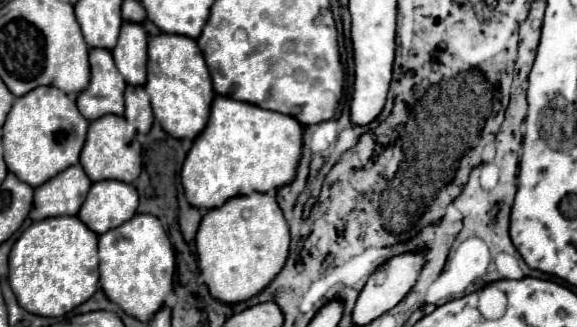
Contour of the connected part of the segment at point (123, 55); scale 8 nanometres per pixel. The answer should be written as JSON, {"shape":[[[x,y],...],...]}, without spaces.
{"shape":[[[122,23],[112,57],[128,85],[146,83],[146,43],[148,35],[140,23]]]}

